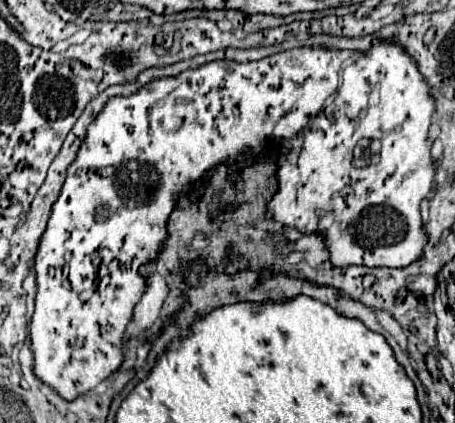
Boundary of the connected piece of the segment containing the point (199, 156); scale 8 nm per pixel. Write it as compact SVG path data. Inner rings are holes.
M374 38L372 46L364 52L356 50L336 50L336 48L292 48L284 50L272 56L266 56L256 62L234 62L234 60L212 60L198 68L190 68L180 72L176 78L160 78L152 80L146 86L142 86L138 92L130 96L112 96L106 106L100 110L98 118L86 128L86 138L82 140L82 146L78 148L78 154L74 162L70 164L68 176L64 180L64 186L60 190L58 200L52 206L48 226L42 234L42 242L38 246L38 254L34 256L32 272L36 274L36 298L34 298L34 314L30 318L30 340L32 340L32 352L34 352L34 376L50 386L54 392L58 392L66 400L74 400L92 388L96 388L102 380L106 380L122 362L124 356L124 330L128 320L132 318L134 306L140 302L140 296L146 290L146 278L138 274L138 268L144 262L150 262L156 258L158 252L162 252L162 242L166 238L166 220L178 200L178 192L186 190L192 180L206 174L212 166L218 162L244 166L248 162L250 154L258 154L268 144L274 148L274 156L278 156L280 170L278 170L278 194L270 202L272 218L278 224L294 226L304 234L312 234L322 230L326 234L328 250L330 250L330 262L334 266L350 266L350 264L362 264L362 266L386 266L386 268L404 268L412 262L418 262L422 258L422 250L428 242L426 230L420 216L420 204L428 198L428 194L434 190L434 176L438 170L438 162L430 156L432 150L432 138L430 138L430 122L436 112L434 94L428 86L428 82L422 78L418 70L418 62L406 54L406 50L396 42L396 38ZM102 250L108 252L112 258L102 258Z

